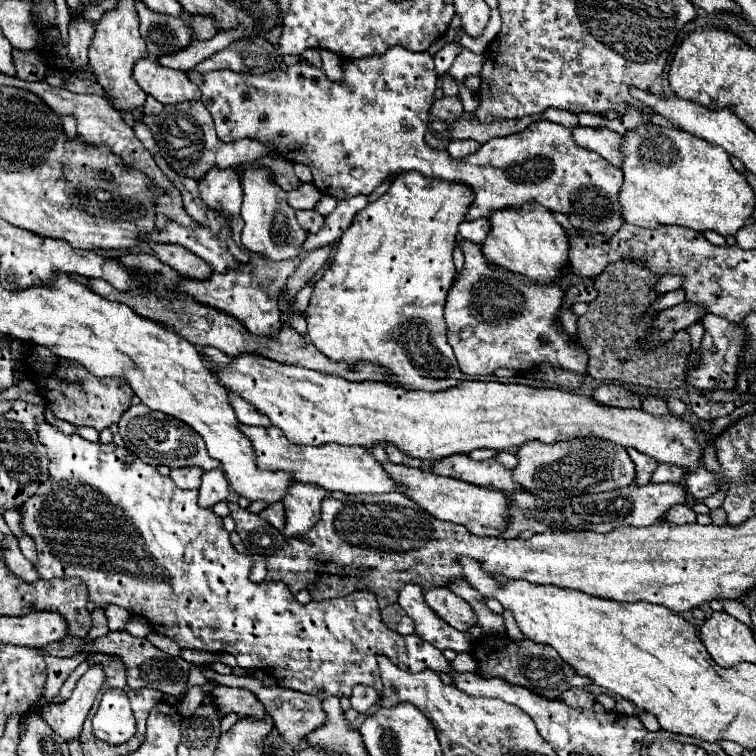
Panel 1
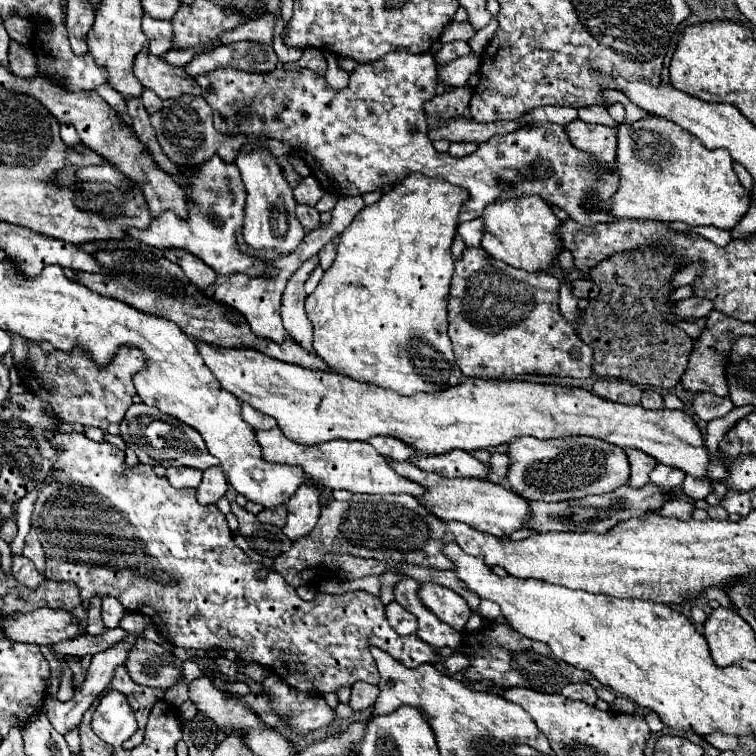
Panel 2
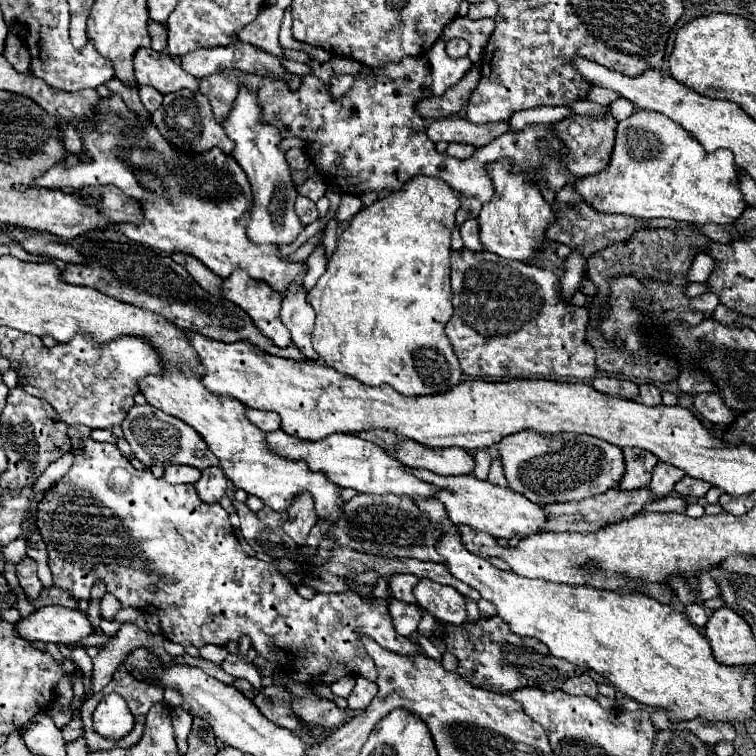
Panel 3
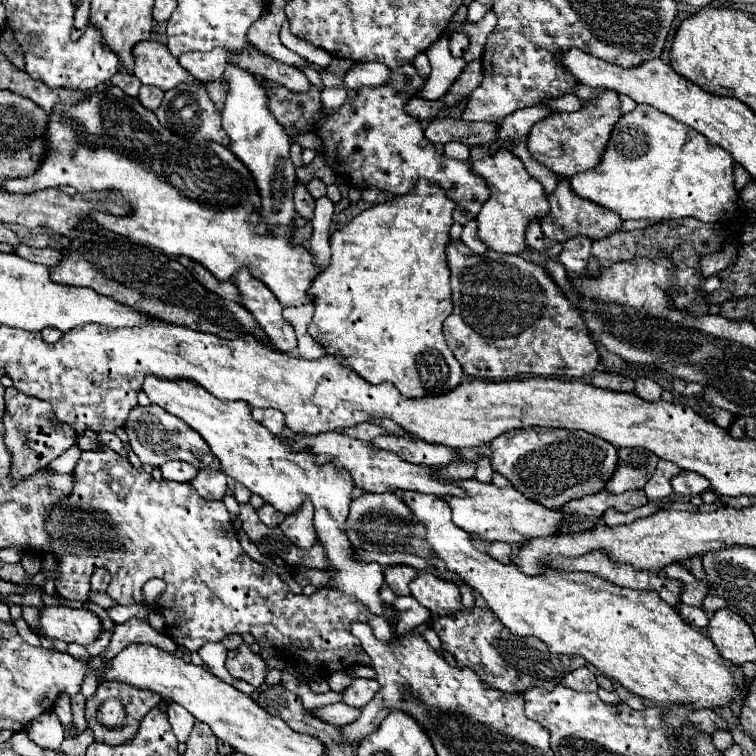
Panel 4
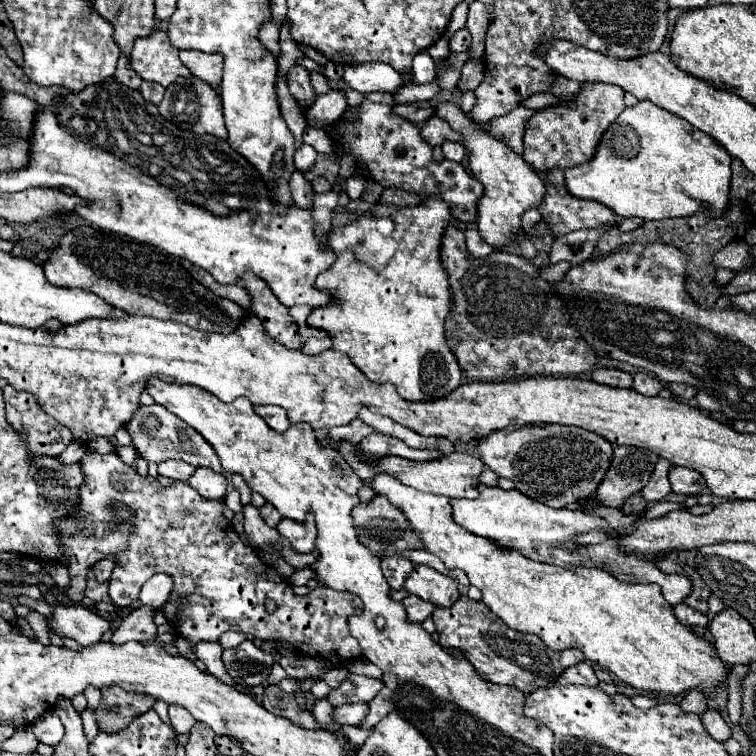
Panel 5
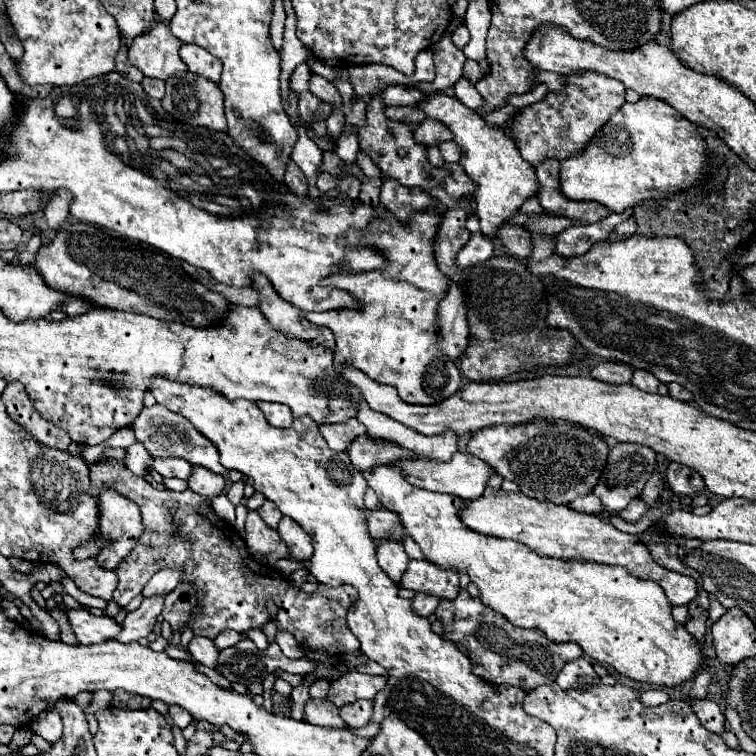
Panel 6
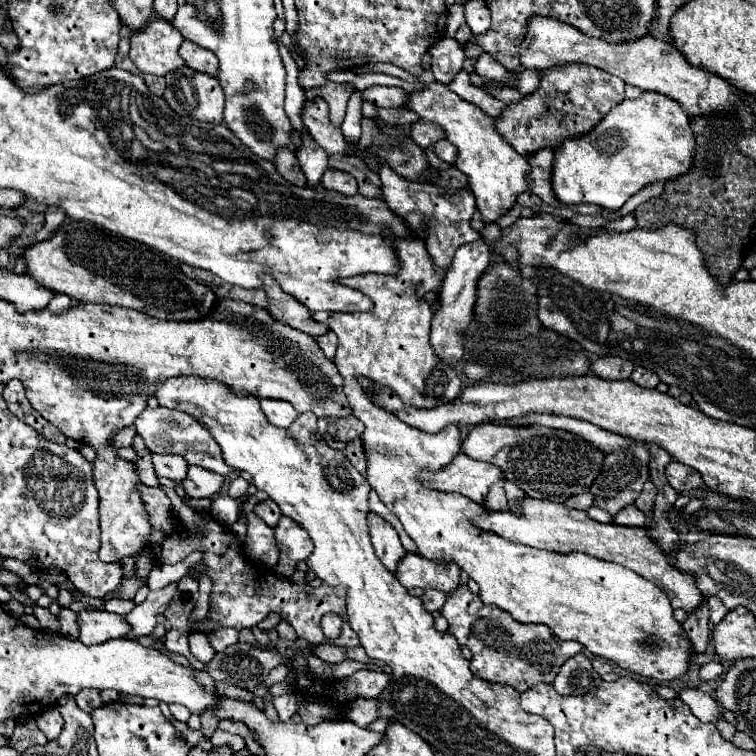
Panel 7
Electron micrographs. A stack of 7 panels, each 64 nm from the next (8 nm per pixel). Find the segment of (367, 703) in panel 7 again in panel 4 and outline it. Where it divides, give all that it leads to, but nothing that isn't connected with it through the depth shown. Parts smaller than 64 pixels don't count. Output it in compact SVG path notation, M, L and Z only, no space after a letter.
M342 702L340 704L328 704L328 706L312 710L314 716L320 716L320 720L334 724L334 726L340 726L340 728L356 722L360 718L360 712L362 712L362 708L348 708Z

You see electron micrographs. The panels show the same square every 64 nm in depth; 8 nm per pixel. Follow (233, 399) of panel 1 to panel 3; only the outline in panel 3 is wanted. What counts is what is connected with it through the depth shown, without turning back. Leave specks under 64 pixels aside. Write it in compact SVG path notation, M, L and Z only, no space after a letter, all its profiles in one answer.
M248 408L246 414L248 414L250 422L256 424L258 428L262 428L264 432L276 432L276 430L280 430L280 416L276 416L274 412L264 412L264 410Z

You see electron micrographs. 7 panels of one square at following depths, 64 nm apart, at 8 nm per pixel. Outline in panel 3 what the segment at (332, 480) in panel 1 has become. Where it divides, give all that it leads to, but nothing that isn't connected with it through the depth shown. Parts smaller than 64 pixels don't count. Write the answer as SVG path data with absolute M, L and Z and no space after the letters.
M284 430L268 432L266 440L274 452L280 456L286 456L290 460L306 460L312 470L324 472L334 484L342 488L354 488L358 492L368 492L368 494L406 494L416 498L428 498L440 492L430 482L424 482L416 478L408 466L400 464L394 456L384 452L380 446L366 442L358 436L326 436L324 440L296 440L296 436L288 436Z

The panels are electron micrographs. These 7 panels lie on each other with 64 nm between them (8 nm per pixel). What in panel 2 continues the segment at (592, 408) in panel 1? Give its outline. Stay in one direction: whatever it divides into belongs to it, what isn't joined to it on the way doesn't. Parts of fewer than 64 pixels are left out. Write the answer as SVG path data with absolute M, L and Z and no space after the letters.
M196 342L196 348L220 388L262 414L276 418L284 436L298 444L320 444L334 438L368 440L382 434L400 438L422 454L444 454L456 448L472 452L502 446L514 436L536 436L544 440L576 434L600 438L620 448L638 448L654 456L660 464L708 480L710 452L694 418L684 410L646 410L642 406L616 404L584 388L480 378L468 378L436 394L420 392L402 396L394 390L360 384L338 372L308 370L274 360L246 346L220 348Z

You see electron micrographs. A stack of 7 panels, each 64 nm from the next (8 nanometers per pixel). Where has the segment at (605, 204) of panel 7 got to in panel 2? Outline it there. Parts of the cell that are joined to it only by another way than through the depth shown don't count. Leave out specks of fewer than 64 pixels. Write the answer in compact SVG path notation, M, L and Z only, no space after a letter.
M650 114L634 124L622 122L618 126L614 172L620 184L612 196L610 214L618 218L682 220L692 226L710 224L730 230L750 206L750 196L744 192L732 168L730 152L704 148L696 136L660 116Z

